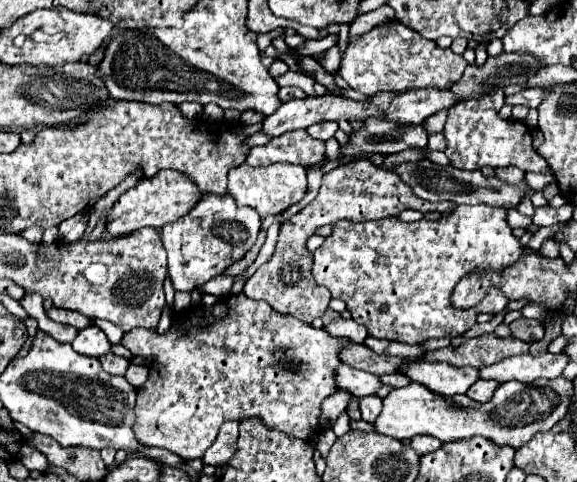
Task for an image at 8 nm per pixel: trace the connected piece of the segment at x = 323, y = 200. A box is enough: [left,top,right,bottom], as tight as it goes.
[243,160,455,324]

